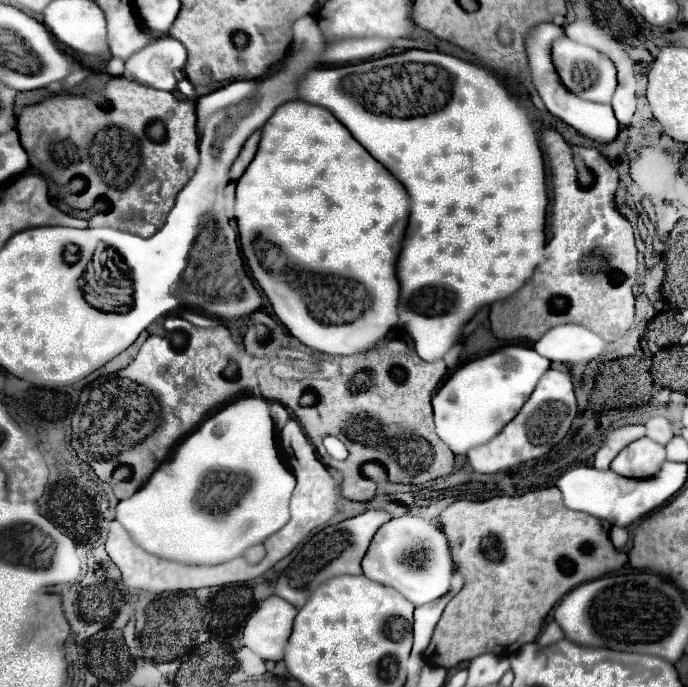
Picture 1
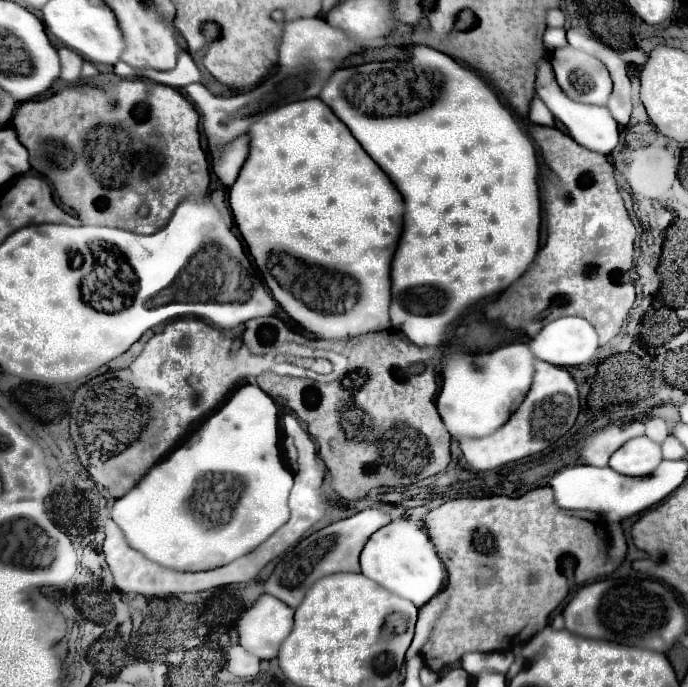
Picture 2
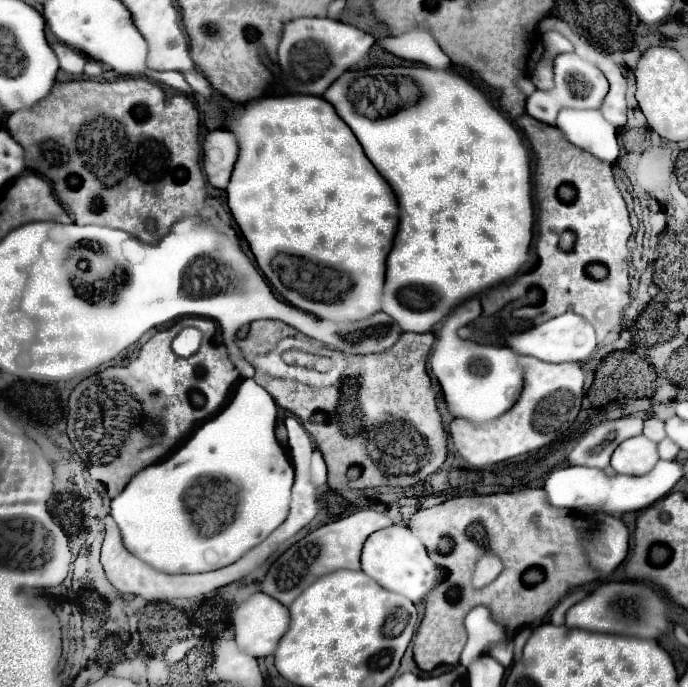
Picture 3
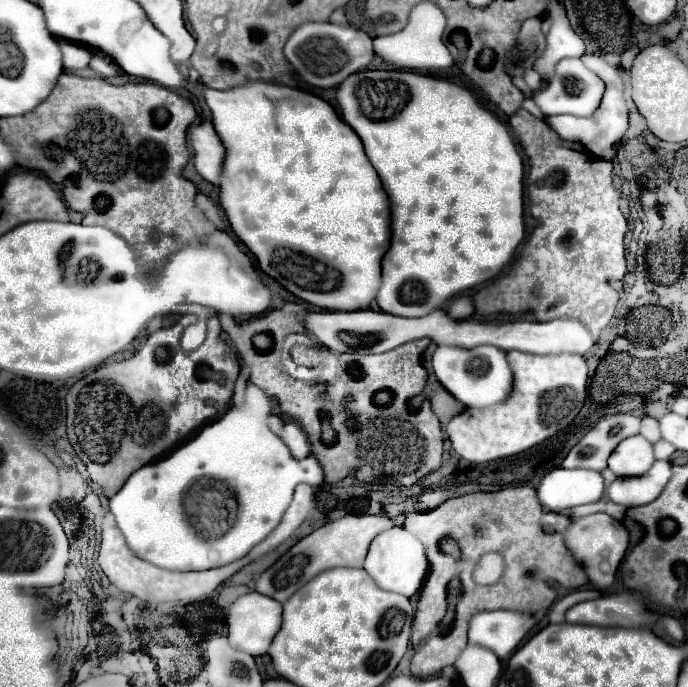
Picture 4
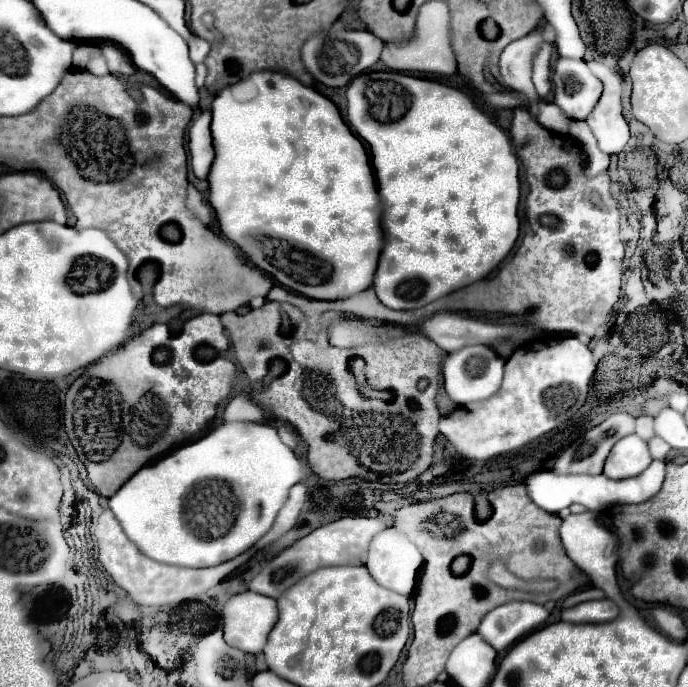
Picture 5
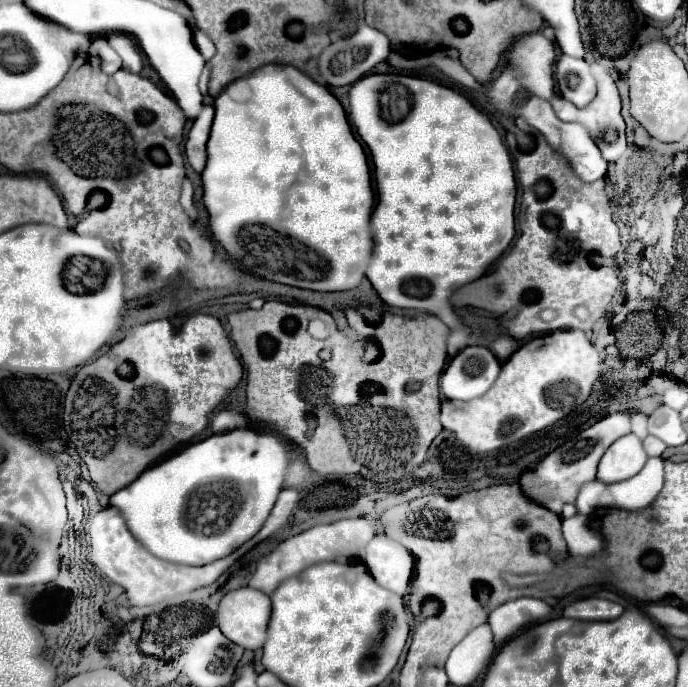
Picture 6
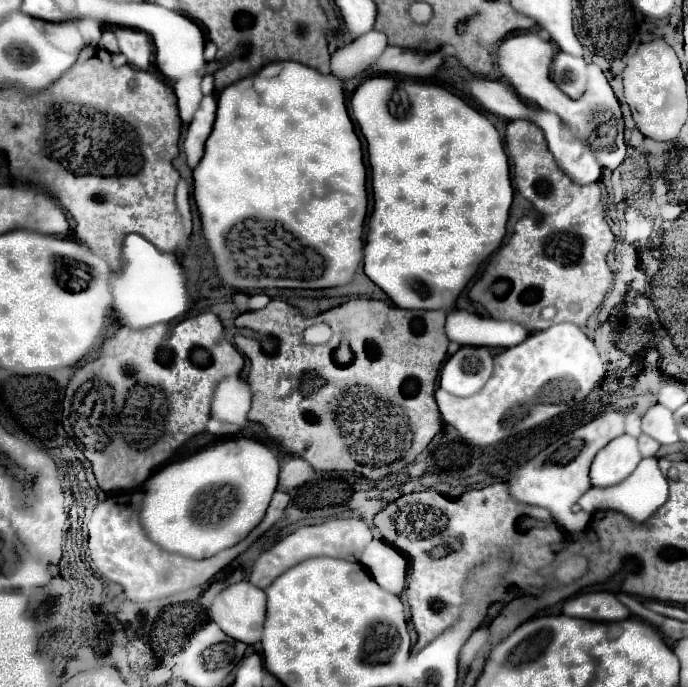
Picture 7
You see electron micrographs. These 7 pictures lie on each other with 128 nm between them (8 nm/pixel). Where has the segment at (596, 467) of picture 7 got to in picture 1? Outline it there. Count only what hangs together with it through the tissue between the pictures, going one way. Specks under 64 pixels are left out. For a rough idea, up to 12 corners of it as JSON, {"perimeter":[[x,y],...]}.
{"perimeter":[[640,438],[610,464],[626,478],[654,476],[664,446]]}

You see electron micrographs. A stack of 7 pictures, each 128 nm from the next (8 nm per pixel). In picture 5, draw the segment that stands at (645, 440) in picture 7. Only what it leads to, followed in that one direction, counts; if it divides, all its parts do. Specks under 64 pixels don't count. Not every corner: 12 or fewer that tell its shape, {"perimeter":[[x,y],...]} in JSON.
{"perimeter":[[658,436],[648,440],[652,458],[664,460],[670,446]]}

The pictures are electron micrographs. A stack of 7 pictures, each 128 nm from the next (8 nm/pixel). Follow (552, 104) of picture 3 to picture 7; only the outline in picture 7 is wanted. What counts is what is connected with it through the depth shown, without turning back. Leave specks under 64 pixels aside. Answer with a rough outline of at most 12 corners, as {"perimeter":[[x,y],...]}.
{"perimeter":[[566,52],[552,62],[552,80],[570,98],[586,88],[586,62]]}

